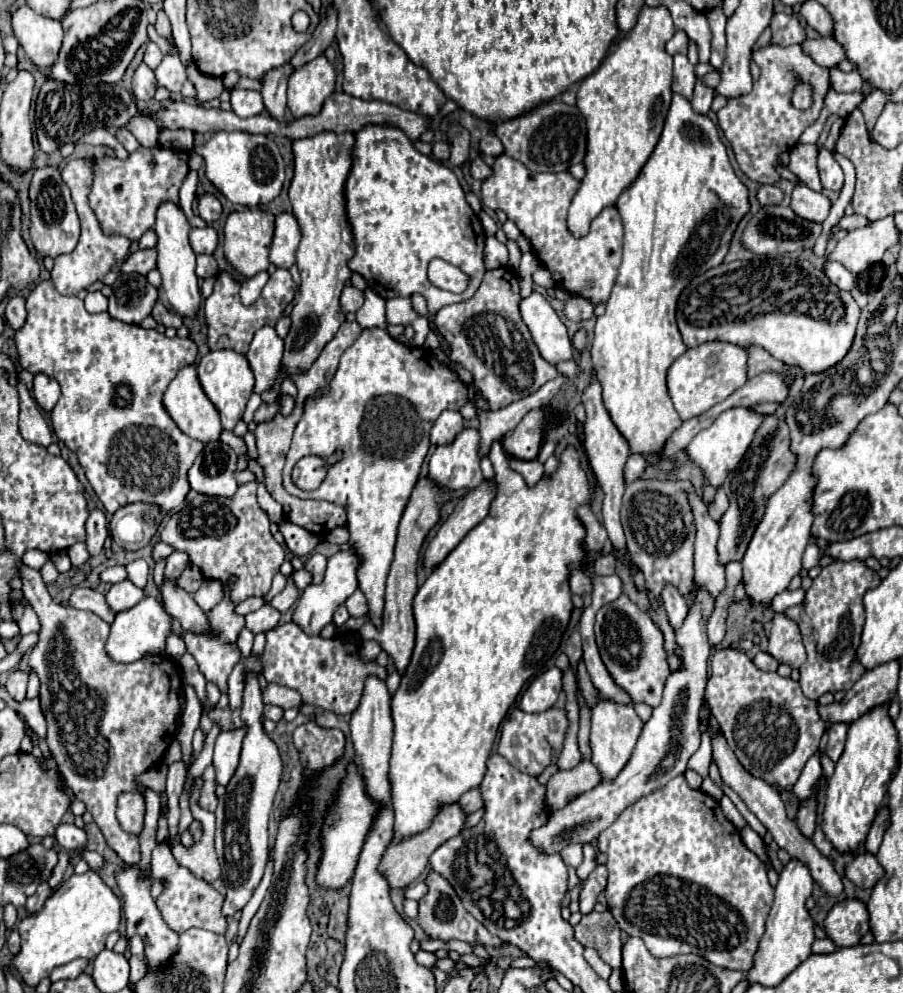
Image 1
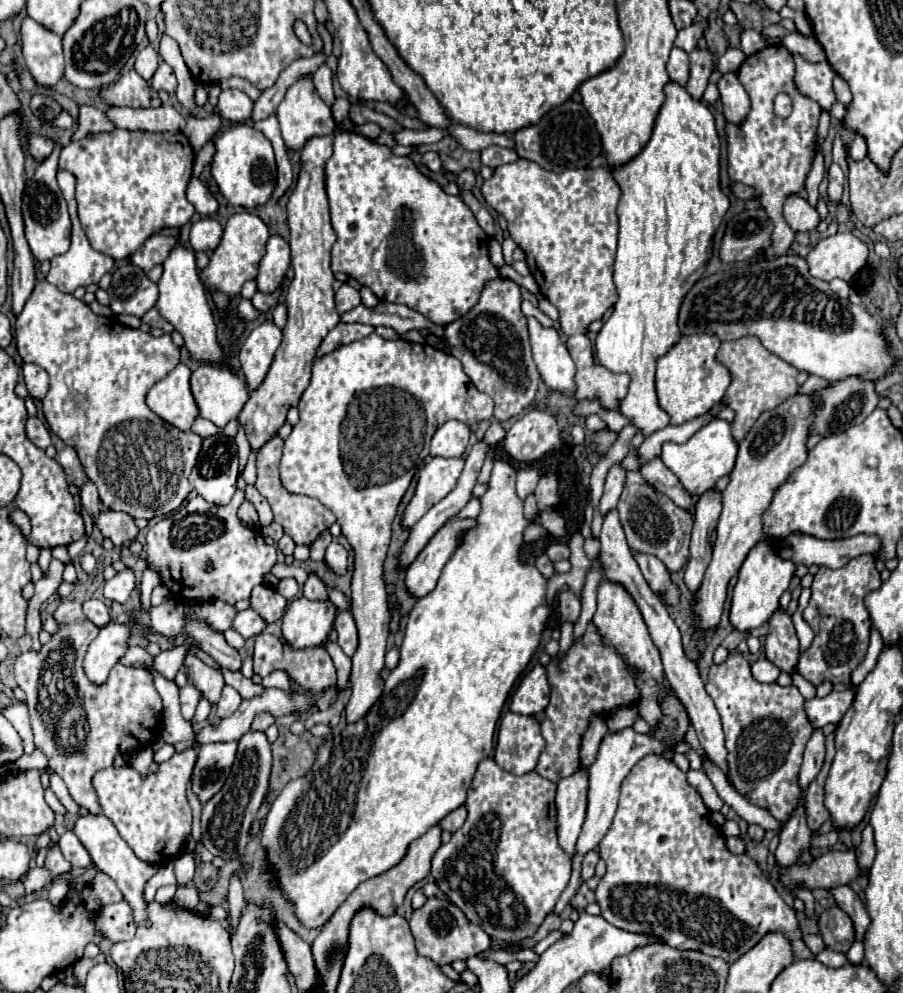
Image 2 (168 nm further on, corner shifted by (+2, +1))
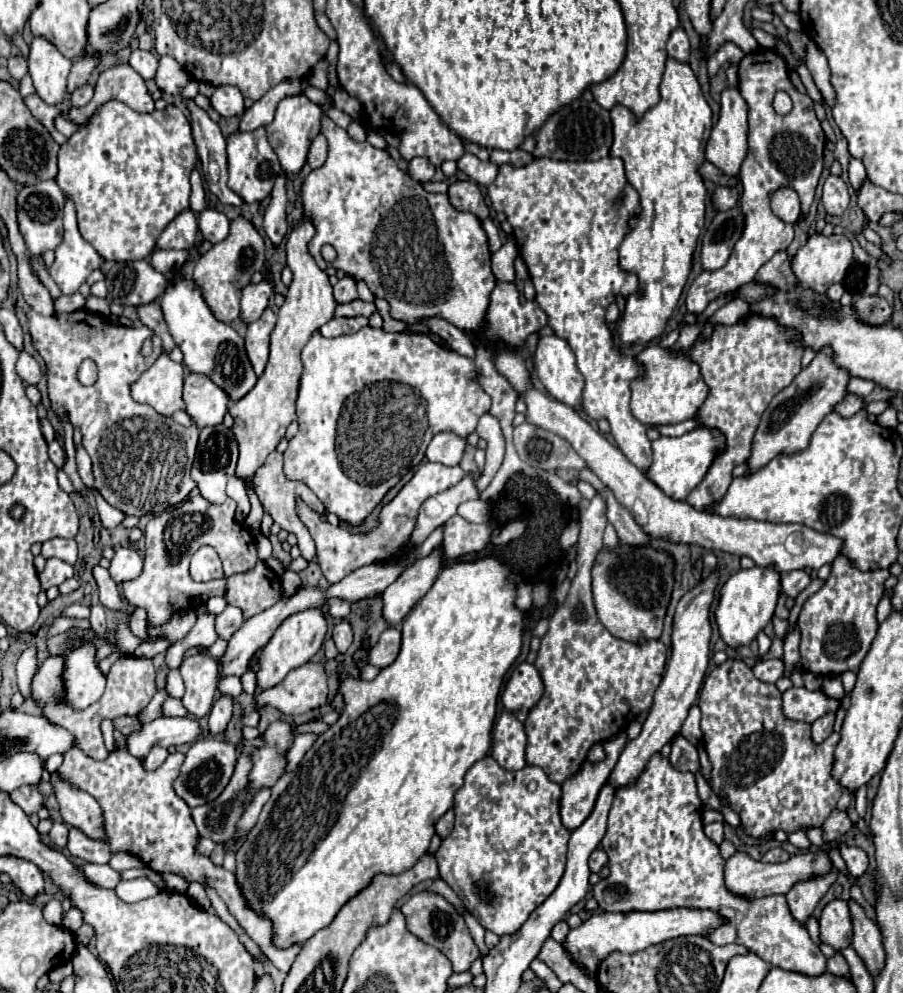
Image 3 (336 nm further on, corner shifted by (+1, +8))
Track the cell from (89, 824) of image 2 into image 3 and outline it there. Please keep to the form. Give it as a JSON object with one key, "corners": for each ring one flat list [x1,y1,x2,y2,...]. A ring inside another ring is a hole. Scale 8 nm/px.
{"corners":[[58,772,50,774,50,784,54,788,64,822,68,826,80,828,90,838,106,840,102,828,102,810,96,798,92,798,84,790,78,790,76,786,70,786,70,782,66,782]]}

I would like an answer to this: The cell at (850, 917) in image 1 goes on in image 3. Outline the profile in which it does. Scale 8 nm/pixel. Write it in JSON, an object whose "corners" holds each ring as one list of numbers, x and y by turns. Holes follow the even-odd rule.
{"corners":[[832,900,824,906,820,916,820,940,836,950,848,948,852,942,852,916,848,902]]}

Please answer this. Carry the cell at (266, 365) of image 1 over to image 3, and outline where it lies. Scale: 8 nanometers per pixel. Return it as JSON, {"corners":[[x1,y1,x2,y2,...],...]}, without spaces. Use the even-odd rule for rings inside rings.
{"corners":[[266,308,264,314,256,322,252,322,246,332,246,352,258,376,264,372,268,362,268,342,274,326,276,326,276,314,270,308]]}

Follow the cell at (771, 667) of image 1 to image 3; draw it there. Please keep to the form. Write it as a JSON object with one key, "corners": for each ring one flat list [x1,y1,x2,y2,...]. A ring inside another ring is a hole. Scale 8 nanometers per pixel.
{"corners":[[760,660,752,670,758,680,774,684,784,672,784,664,782,664,782,660]]}

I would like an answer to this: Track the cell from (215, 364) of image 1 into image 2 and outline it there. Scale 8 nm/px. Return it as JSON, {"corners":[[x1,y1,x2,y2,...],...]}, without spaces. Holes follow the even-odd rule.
{"corners":[[201,363,193,375,191,375,191,391,199,407,199,415,213,421,217,427,225,427,231,419,237,419,241,413,245,401,249,399,249,391,245,387,245,381,229,367,225,365,213,365,213,363]]}

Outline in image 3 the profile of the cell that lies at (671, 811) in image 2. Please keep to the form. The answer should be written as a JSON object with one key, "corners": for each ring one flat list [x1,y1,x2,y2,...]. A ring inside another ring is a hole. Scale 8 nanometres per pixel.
{"corners":[[660,754,652,756,646,770,638,776,634,786,620,788,614,796,610,814,608,814,608,826,606,836,602,838,602,848,606,850,610,862,610,876,600,880,596,886,592,886,592,894,598,902,598,906,606,912,654,912,654,910,666,910,666,908,708,908,724,916,728,922,714,930,708,938,714,944,742,944,750,948,754,954,758,954,764,962,806,974,806,976,818,976,826,974,826,956,820,952,820,948,810,940,806,928,802,928,790,914,786,898,784,896,766,896,766,898,740,898,734,896,724,886,724,860,720,856,718,846,704,836,702,830,702,802,696,792,696,780,690,772,678,772,670,766,668,758,662,758]]}

